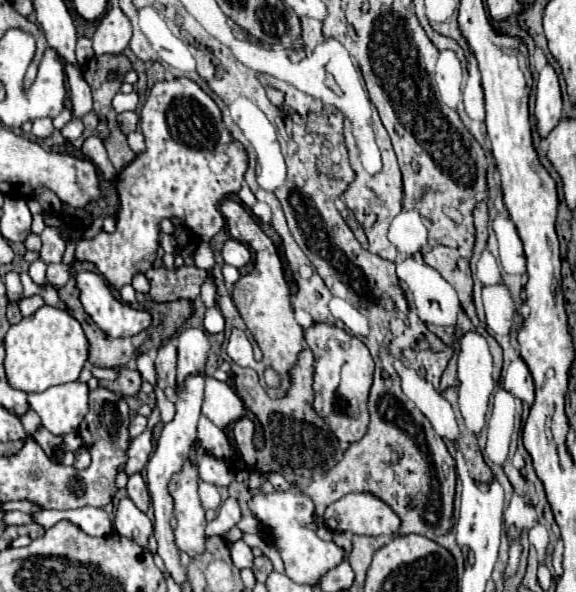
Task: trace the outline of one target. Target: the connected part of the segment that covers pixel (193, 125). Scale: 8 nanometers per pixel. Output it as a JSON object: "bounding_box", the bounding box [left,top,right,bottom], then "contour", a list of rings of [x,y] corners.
{"bounding_box":[74,78,248,290],"contour":[[[176,78],[170,82],[164,80],[154,84],[140,112],[140,130],[146,138],[146,150],[138,154],[116,176],[116,190],[120,200],[120,208],[116,214],[116,230],[112,234],[100,230],[94,238],[78,240],[74,254],[76,260],[94,264],[108,284],[116,290],[130,284],[136,274],[146,274],[152,268],[156,260],[156,250],[160,246],[160,222],[164,218],[182,218],[182,222],[198,238],[214,238],[224,228],[220,202],[222,198],[240,190],[244,182],[244,172],[248,168],[246,150],[226,130],[216,102],[196,82],[188,78]]]}

